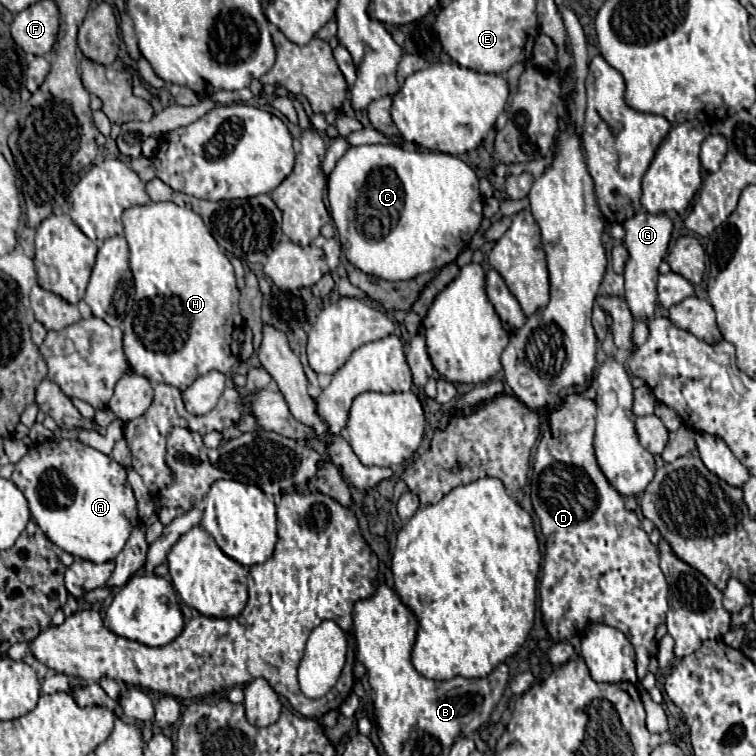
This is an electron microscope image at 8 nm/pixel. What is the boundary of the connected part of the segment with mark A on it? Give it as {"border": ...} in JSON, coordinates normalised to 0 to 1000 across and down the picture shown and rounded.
{"border":[[[101,581],[42,589],[21,612],[16,636],[37,660],[40,679],[58,708],[98,737],[124,745],[148,742],[183,694],[180,660],[164,618]]]}

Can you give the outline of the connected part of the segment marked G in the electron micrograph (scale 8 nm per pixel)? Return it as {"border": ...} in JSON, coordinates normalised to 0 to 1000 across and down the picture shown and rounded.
{"border":[[[847,279],[833,292],[825,295],[828,316],[825,324],[833,335],[833,343],[828,345],[828,401],[839,419],[860,422],[868,406],[868,372],[870,372],[870,351],[884,335],[884,321],[889,316],[889,292],[881,282],[857,282]]]}

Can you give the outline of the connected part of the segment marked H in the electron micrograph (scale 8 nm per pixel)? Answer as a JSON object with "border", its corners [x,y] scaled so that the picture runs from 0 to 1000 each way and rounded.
{"border":[[[198,269],[198,271],[188,271],[188,274],[172,274],[164,279],[161,284],[164,292],[164,308],[167,308],[167,319],[172,324],[172,356],[177,364],[177,406],[175,414],[177,419],[167,419],[164,422],[164,467],[167,467],[167,478],[172,483],[172,488],[177,493],[185,493],[188,499],[193,499],[198,507],[220,507],[228,509],[238,517],[249,515],[249,509],[254,509],[254,504],[259,504],[262,499],[278,493],[278,491],[291,491],[291,493],[304,493],[307,485],[315,480],[315,459],[310,454],[310,435],[320,433],[320,417],[317,417],[317,406],[315,406],[315,396],[317,396],[317,385],[312,380],[312,369],[310,369],[310,353],[302,345],[302,340],[291,332],[288,321],[283,319],[283,313],[278,311],[275,300],[270,298],[267,287],[259,284],[254,276],[249,274],[235,274],[233,269]]]}

